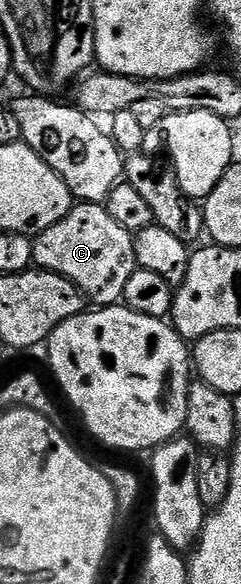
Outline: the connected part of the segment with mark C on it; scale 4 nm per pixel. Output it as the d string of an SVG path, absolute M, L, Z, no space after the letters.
M77 202L55 226L43 230L33 240L33 264L75 282L86 301L94 300L97 306L113 306L121 300L131 274L138 268L133 237L134 233L111 218L105 204Z

